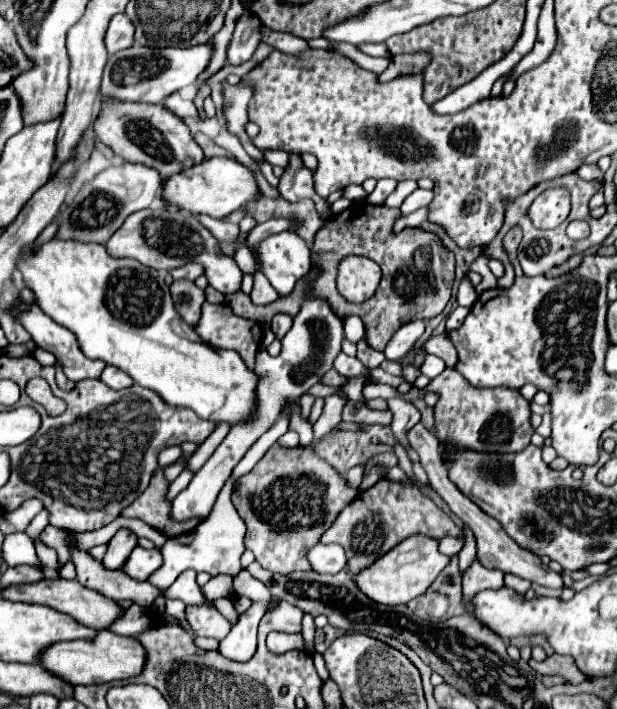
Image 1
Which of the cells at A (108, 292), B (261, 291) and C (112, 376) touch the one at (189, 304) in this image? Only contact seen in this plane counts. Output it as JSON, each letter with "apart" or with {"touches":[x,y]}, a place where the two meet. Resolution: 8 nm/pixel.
{"A":{"touches":[176,309]},"B":"apart","C":"apart"}

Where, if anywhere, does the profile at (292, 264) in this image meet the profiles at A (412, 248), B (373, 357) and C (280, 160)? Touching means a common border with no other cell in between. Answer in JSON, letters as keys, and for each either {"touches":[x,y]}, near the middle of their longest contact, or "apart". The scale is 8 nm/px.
{"A":{"touches":[310,257]},"B":"apart","C":"apart"}

